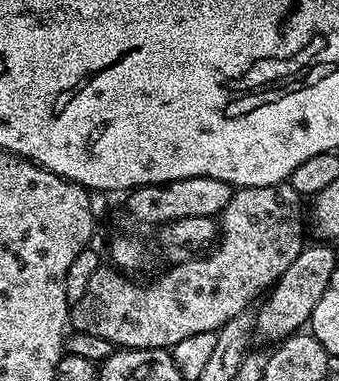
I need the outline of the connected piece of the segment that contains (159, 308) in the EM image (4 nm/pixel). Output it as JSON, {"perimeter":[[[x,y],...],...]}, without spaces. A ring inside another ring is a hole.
{"perimeter":[[[289,182],[277,183],[271,187],[244,187],[235,190],[220,216],[220,234],[205,257],[189,259],[183,263],[167,266],[163,275],[155,277],[151,283],[133,283],[121,270],[110,265],[100,265],[88,280],[84,297],[72,304],[69,326],[75,332],[95,334],[114,344],[115,348],[171,349],[186,337],[198,333],[217,332],[232,317],[243,314],[246,306],[269,292],[284,269],[300,257],[304,246],[302,221],[304,225],[303,196],[292,189]]]}

